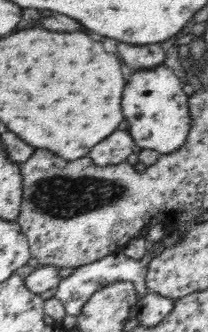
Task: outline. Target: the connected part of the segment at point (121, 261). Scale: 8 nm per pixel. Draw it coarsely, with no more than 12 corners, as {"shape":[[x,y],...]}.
{"shape":[[123,252],[73,268],[54,296],[77,316],[89,296],[117,280],[147,292],[147,267],[156,257],[133,260]]}

